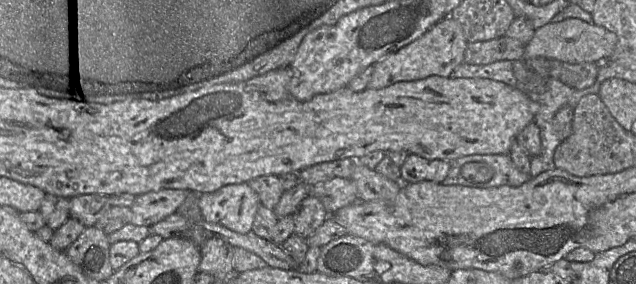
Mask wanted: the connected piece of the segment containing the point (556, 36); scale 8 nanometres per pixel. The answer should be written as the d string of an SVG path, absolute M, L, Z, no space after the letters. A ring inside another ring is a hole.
M567 18L559 22L549 22L536 29L531 40L525 45L523 59L543 57L569 64L601 63L609 60L616 43L616 34L606 28L579 18Z

